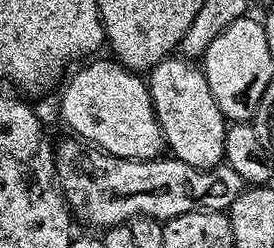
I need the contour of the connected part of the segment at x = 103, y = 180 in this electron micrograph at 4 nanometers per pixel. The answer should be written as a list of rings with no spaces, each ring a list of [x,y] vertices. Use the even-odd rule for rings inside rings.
[[[69,140],[54,145],[54,172],[71,214],[90,225],[124,225],[133,217],[154,217],[165,223],[172,217],[197,209],[226,211],[232,203],[236,203],[244,188],[242,177],[225,163],[211,169],[197,169],[188,167],[188,163],[183,161],[174,160],[170,155],[153,161],[129,161],[123,157],[113,157],[111,153],[103,153],[101,149],[93,148],[81,140]]]

